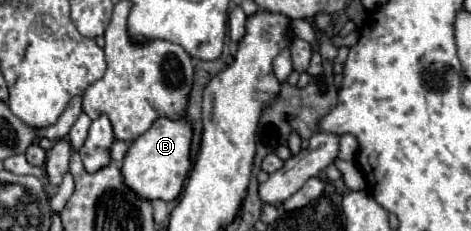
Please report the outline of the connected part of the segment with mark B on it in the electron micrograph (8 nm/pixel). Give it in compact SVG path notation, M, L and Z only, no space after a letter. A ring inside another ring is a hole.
M184 117L156 119L146 133L142 133L136 141L132 141L124 157L122 175L126 177L126 185L130 185L130 189L134 189L138 197L146 197L150 201L152 199L174 201L180 195L184 179L192 167L190 145L192 145L192 125Z

